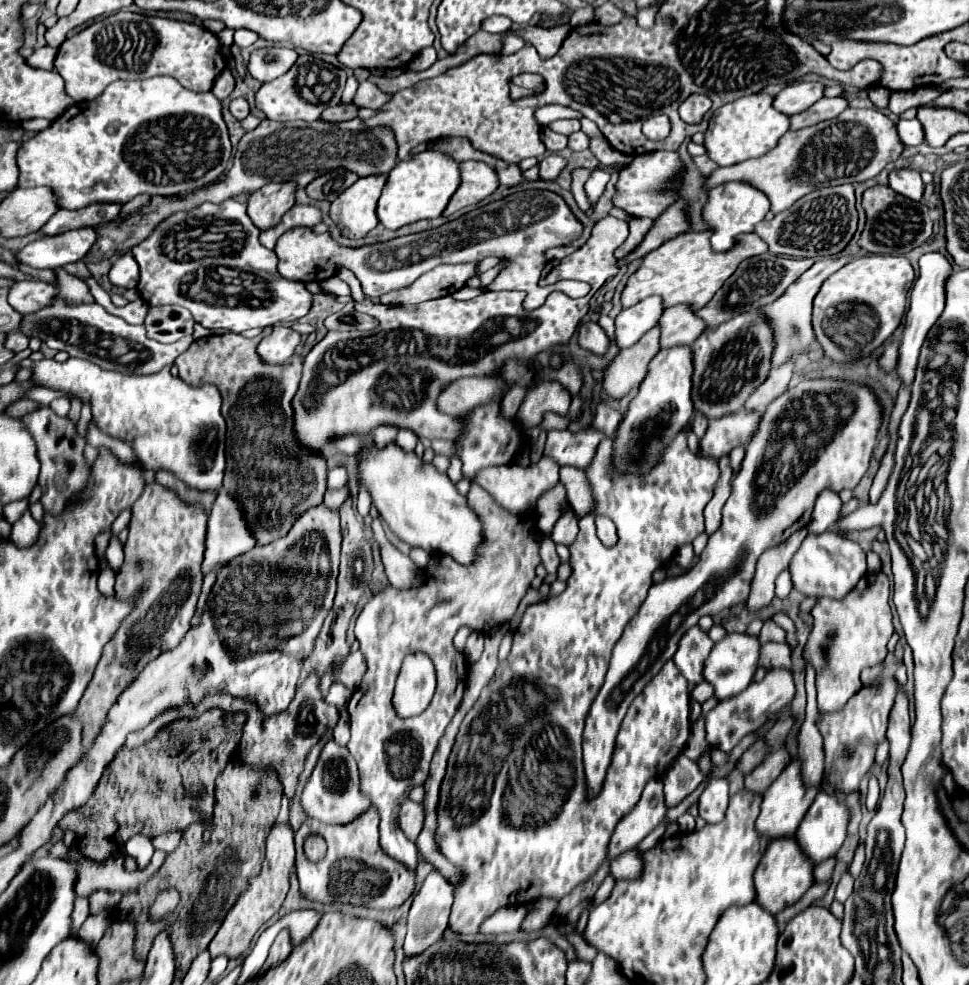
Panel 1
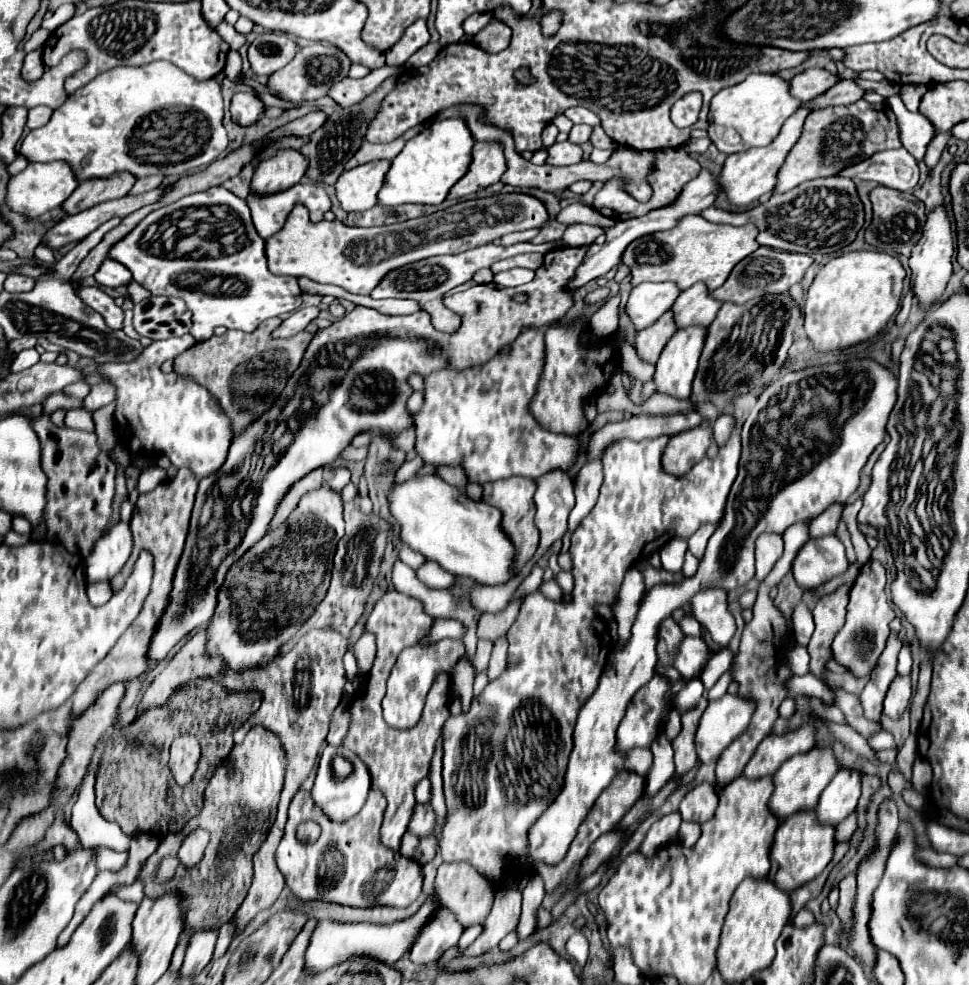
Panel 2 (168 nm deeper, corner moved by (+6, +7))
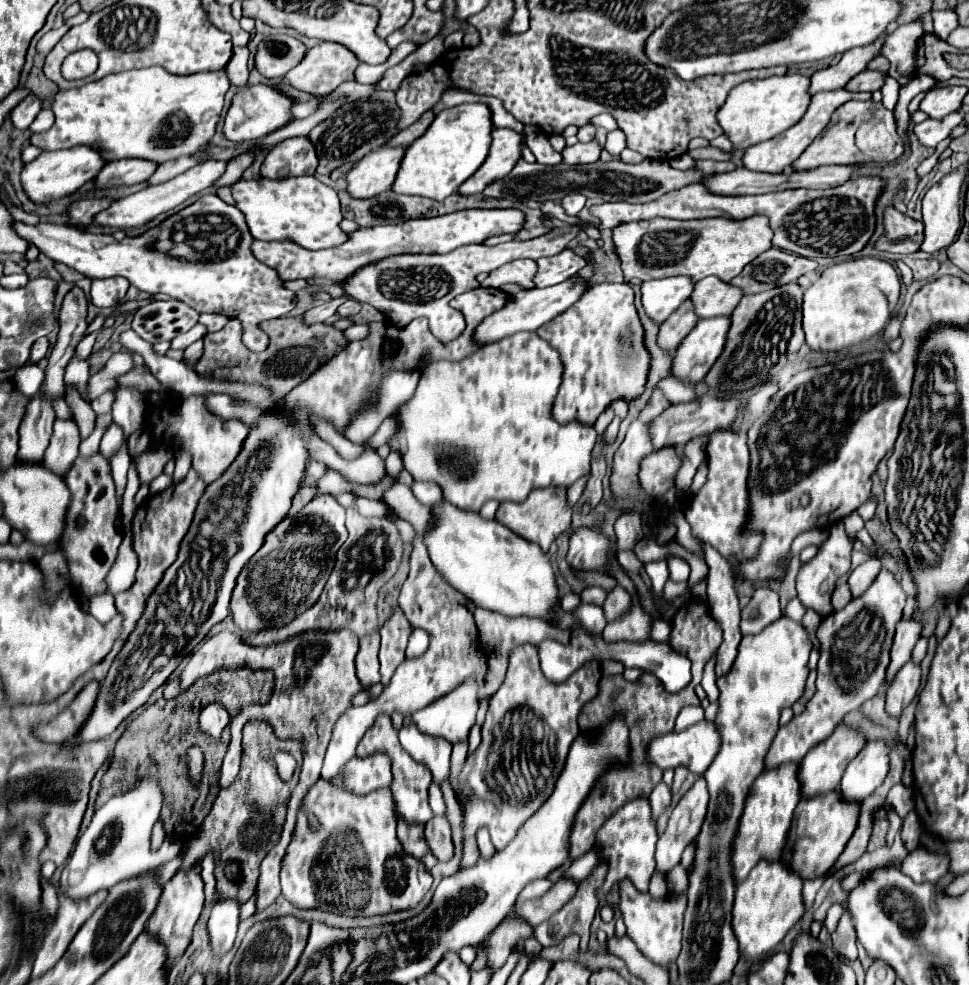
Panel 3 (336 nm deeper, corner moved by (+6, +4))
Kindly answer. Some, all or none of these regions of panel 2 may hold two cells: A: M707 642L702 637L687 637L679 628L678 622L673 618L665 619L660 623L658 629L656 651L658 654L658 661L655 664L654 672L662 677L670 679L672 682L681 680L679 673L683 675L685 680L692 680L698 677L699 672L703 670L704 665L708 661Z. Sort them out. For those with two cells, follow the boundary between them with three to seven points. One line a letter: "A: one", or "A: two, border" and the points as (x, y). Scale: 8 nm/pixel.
A: two, border (683, 635), (671, 660), (671, 665), (679, 672)

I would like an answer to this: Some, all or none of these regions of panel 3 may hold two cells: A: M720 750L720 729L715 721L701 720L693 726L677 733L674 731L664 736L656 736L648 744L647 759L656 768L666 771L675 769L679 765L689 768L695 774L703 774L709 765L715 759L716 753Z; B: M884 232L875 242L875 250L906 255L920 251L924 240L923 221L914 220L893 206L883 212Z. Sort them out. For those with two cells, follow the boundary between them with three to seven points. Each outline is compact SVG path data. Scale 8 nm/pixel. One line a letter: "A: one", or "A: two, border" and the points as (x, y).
A: one
B: one

